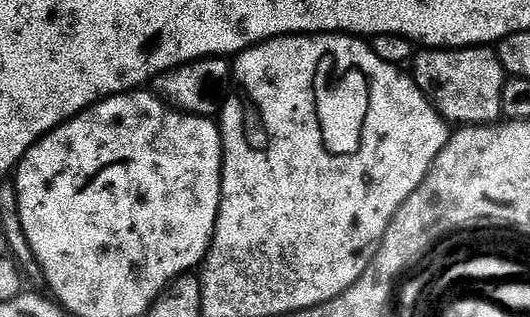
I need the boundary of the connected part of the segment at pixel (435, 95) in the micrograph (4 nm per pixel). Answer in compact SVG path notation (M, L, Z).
M485 46L423 48L413 59L413 77L440 116L460 124L489 126L503 118L505 75L498 53Z

